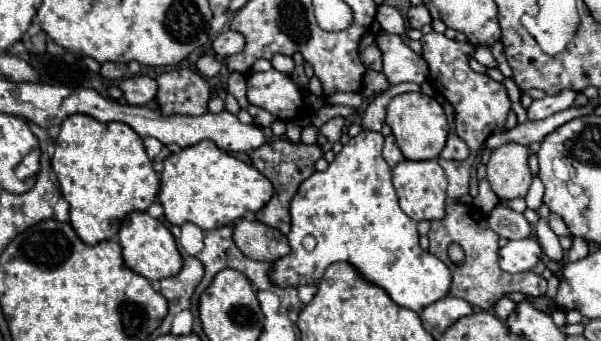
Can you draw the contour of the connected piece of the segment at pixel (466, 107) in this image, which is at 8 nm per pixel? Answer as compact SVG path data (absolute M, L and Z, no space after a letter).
M433 30L421 38L421 44L423 44L423 58L427 60L429 72L431 72L429 80L431 80L433 88L439 88L439 92L443 92L443 96L455 108L455 132L463 142L467 142L469 152L471 152L469 158L463 162L449 162L445 158L437 158L437 162L441 164L441 168L445 170L447 180L449 180L447 196L451 200L457 200L459 196L467 194L467 190L469 190L469 170L477 158L481 144L493 132L505 130L507 114L511 112L511 100L509 100L507 88L501 82L493 80L487 74L479 74L479 72L471 70L471 66L467 62L469 50L473 50L471 44L449 40L445 34L437 34Z

